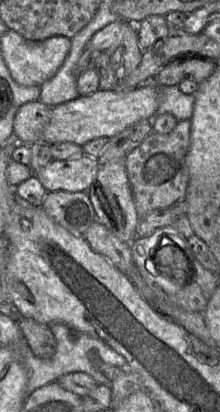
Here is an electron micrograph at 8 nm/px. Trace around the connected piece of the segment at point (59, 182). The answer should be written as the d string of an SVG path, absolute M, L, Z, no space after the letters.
M81 154L68 160L52 160L33 174L47 192L87 192L98 169L97 158Z

